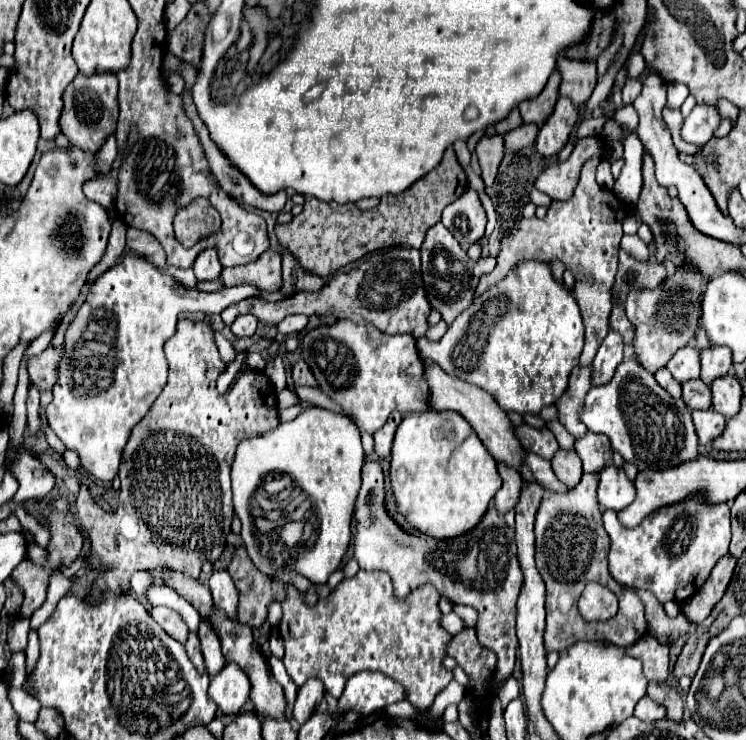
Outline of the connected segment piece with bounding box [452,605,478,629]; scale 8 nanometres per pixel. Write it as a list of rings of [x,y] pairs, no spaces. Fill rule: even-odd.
[[[454,605],[452,607],[452,611],[464,621],[464,627],[474,627],[476,625],[476,619],[478,619],[478,615],[476,615],[476,611],[472,609],[472,607],[464,607],[464,605]]]

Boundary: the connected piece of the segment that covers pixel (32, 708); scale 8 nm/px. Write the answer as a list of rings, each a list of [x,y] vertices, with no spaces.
[[[10,687],[10,701],[12,701],[12,705],[14,705],[14,709],[22,721],[36,723],[38,711],[40,711],[40,703],[36,701],[36,697],[28,695],[24,689],[12,689]]]

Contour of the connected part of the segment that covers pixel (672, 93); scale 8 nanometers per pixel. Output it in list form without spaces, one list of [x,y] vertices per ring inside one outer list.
[[[669,83],[667,84],[667,106],[674,109],[681,107],[682,103],[688,97],[689,89],[682,83]]]

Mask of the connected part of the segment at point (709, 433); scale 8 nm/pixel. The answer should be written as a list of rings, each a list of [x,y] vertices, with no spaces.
[[[704,409],[704,411],[692,411],[692,421],[696,425],[696,435],[700,447],[712,443],[726,427],[724,415],[716,413],[714,409]]]

